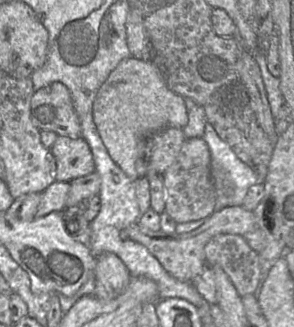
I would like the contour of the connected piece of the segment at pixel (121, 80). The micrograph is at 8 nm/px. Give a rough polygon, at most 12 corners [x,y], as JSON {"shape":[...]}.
{"shape":[[130,56],[93,118],[111,159],[145,175],[147,138],[188,122],[154,62]]}

